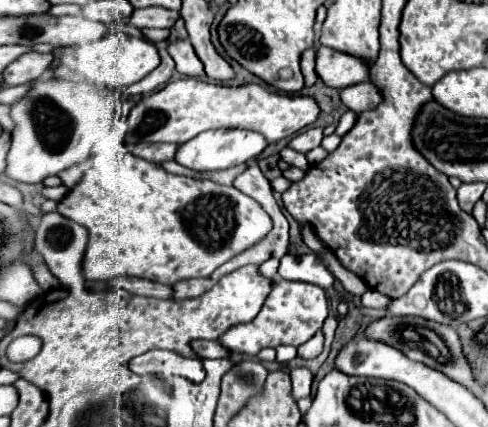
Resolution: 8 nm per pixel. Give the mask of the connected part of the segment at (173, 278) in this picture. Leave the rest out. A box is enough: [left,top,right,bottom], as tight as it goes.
[58,155,272,285]

